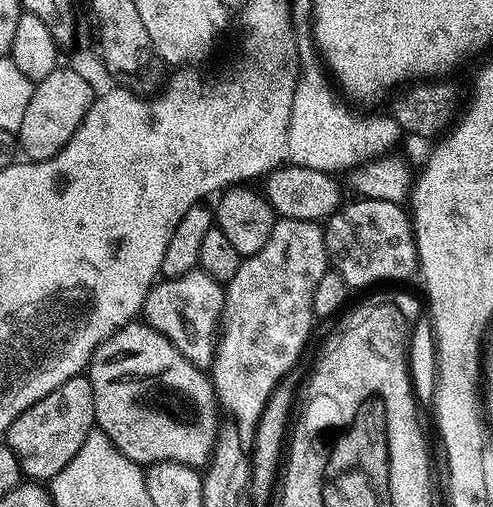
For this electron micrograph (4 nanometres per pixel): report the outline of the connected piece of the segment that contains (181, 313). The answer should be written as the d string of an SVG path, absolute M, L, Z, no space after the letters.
M199 269L173 279L164 277L148 291L142 308L143 322L166 337L194 366L208 369L216 353L220 314L224 308L224 287Z

